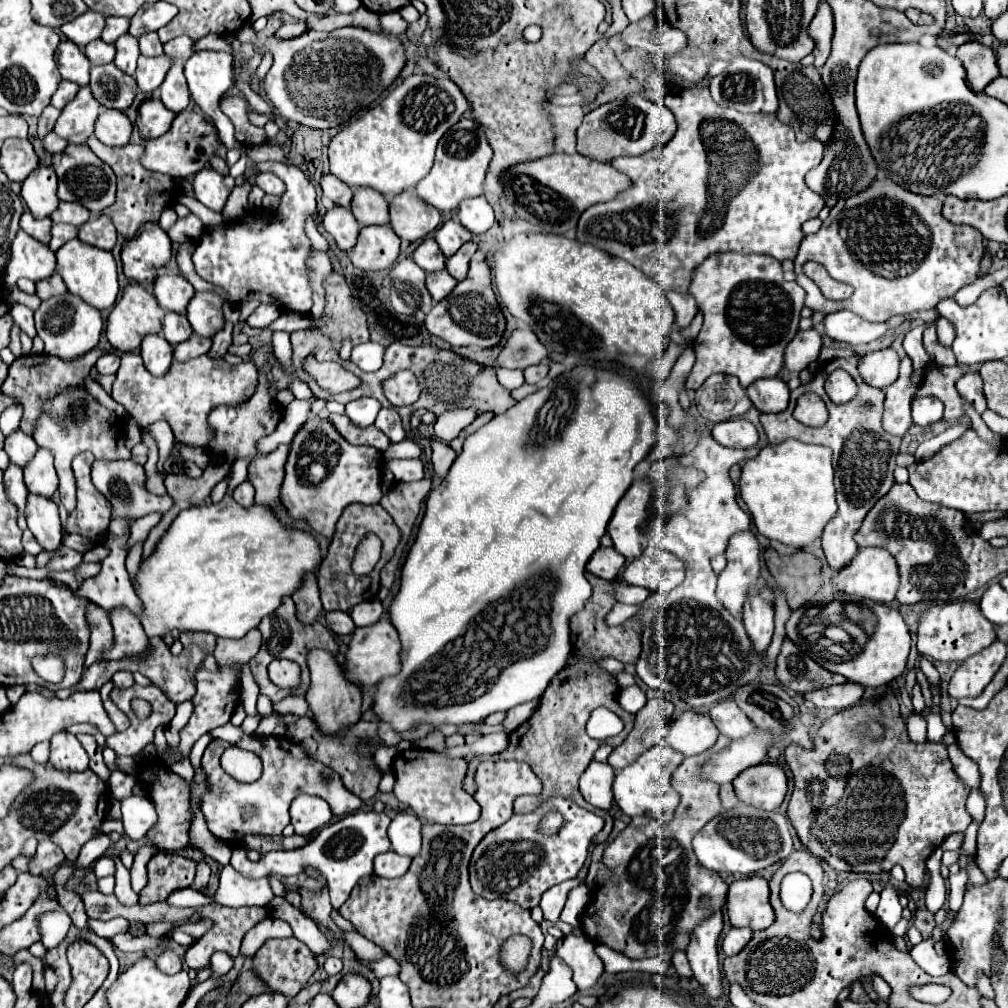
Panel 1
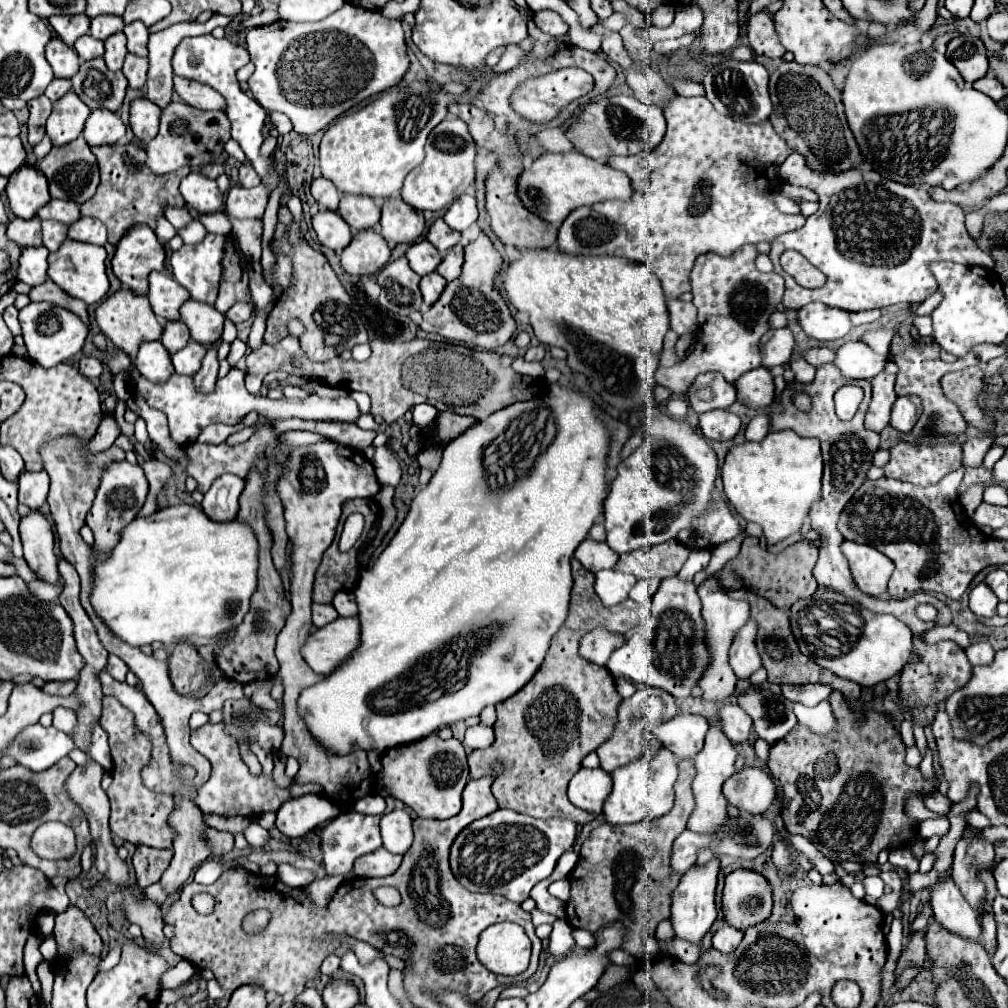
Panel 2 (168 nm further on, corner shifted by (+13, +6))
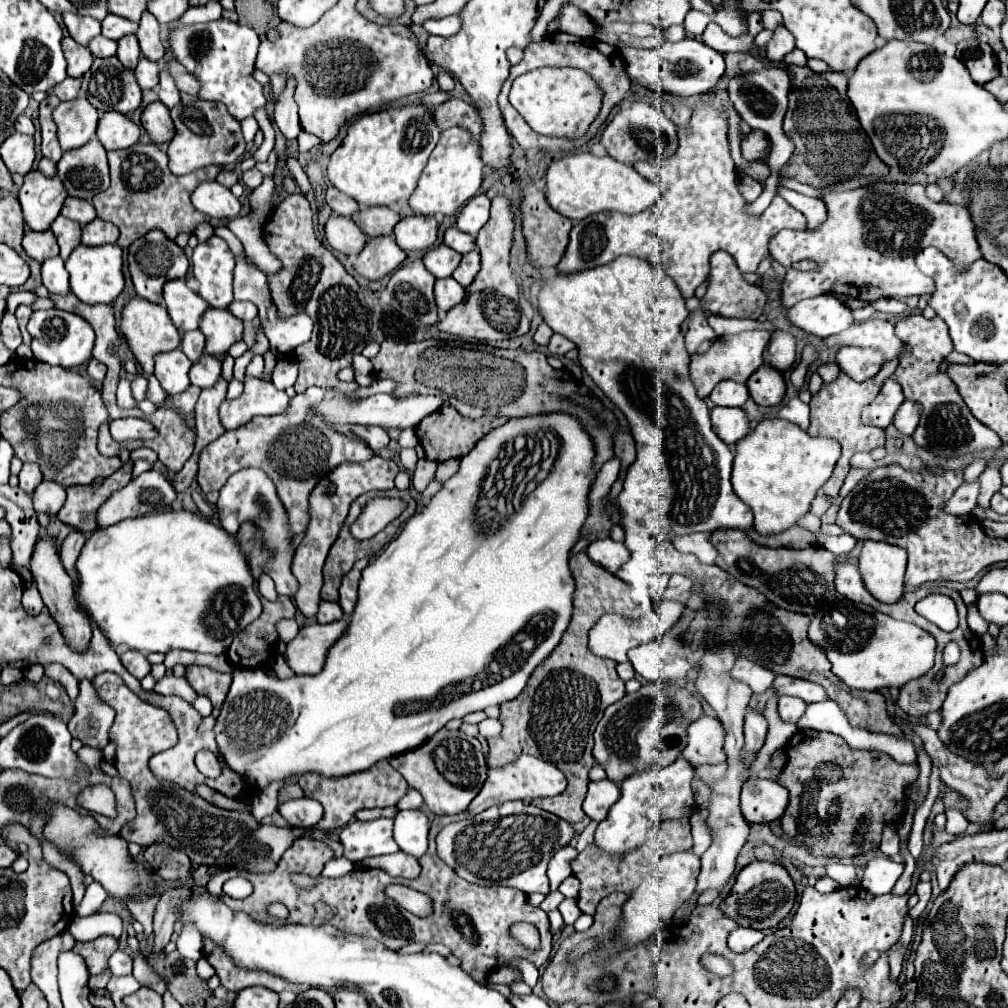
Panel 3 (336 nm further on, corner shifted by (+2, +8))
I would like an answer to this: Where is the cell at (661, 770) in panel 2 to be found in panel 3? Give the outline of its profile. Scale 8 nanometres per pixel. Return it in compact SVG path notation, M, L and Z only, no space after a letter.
M677 758L671 766L649 768L625 778L621 782L621 798L611 806L607 818L597 826L595 844L611 854L623 854L641 846L651 826L687 816L693 810L691 778L693 766L689 766L685 758Z

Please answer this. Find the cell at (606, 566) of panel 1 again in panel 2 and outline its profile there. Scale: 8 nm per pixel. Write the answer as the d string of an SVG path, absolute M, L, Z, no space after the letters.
M584 540L574 556L580 560L580 564L590 570L590 572L600 572L600 570L610 570L618 562L618 554L610 550L606 542L596 542L596 540Z

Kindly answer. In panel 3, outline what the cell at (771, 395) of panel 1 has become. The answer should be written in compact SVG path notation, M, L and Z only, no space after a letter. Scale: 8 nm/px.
M763 364L747 380L747 388L749 388L749 396L755 400L755 404L777 406L785 396L785 378L777 368Z

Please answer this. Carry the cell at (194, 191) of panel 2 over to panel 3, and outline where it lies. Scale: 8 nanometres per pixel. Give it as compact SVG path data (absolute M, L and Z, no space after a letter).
M215 180L201 182L197 186L197 190L191 194L191 202L199 212L203 212L211 218L219 218L219 220L237 218L239 210L241 210L241 204L233 196L233 192Z

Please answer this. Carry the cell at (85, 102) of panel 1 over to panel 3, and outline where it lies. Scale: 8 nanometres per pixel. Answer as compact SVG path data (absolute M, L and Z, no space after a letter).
M77 96L75 100L61 102L55 112L53 120L57 124L57 138L61 144L61 150L73 150L81 148L95 136L97 128L97 110L89 106L89 100L85 96Z

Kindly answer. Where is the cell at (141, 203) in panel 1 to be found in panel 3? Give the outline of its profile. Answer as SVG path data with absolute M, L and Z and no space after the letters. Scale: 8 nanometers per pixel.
M141 142L125 150L107 152L107 158L111 166L111 186L93 198L93 206L101 220L109 220L119 228L121 236L117 244L121 248L129 248L133 240L145 236L153 228L163 230L171 240L175 240L179 232L193 232L199 222L209 220L209 216L201 214L191 204L191 192L199 182L215 180L221 166L205 166L185 176L175 176L167 168L167 154L157 144Z

